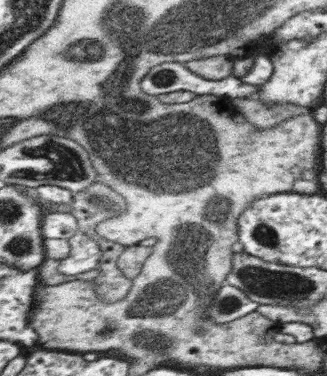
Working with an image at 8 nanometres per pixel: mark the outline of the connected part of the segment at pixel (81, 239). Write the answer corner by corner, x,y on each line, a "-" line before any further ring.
77,232
71,238
71,246
73,246
71,256
65,258
61,264
63,274
75,280
75,278
83,278
85,274
99,270
99,260
103,258
105,250
97,244
97,240
93,240
85,232

